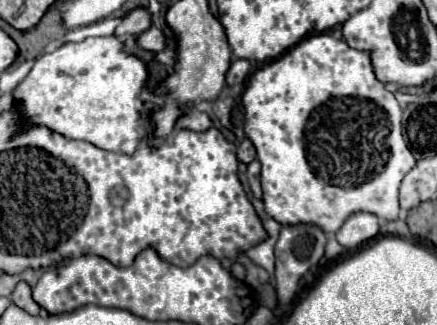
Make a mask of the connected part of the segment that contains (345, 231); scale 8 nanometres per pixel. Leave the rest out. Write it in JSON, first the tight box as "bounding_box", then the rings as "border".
{"bounding_box":[336,212,378,250],"border":[[[356,212],[336,232],[336,240],[342,246],[346,244],[344,248],[354,250],[354,248],[358,248],[358,244],[374,238],[376,234],[378,234],[378,218],[368,212]]]}

